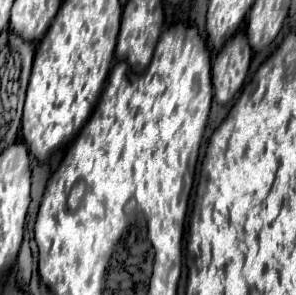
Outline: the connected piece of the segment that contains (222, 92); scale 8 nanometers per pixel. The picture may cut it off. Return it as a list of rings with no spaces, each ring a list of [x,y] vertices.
[[[237,33],[225,43],[213,63],[213,91],[215,101],[225,105],[243,88],[252,59],[247,37]]]

